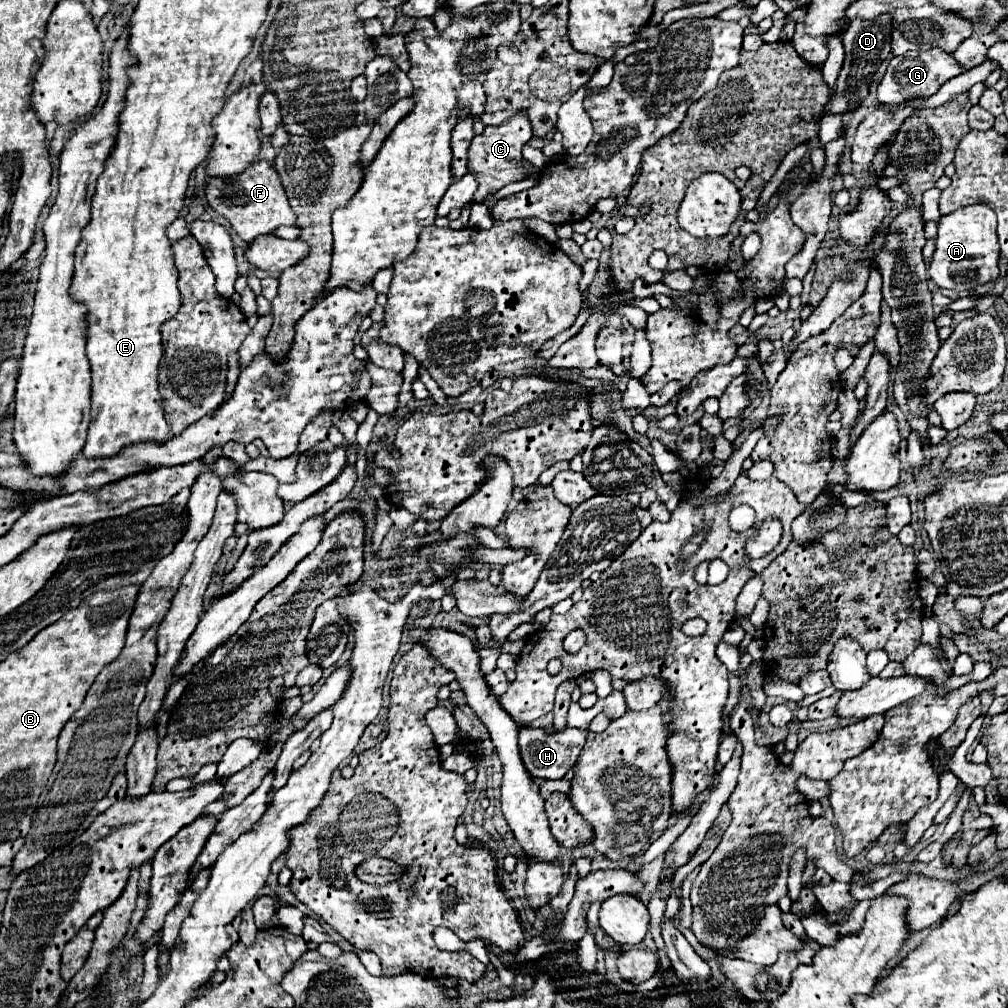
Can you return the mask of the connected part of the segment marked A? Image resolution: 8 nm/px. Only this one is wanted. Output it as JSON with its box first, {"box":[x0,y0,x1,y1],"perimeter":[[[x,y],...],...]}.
{"box":[927,204,999,292],"perimeter":[[[985,204],[965,206],[939,220],[939,234],[935,240],[935,254],[927,266],[929,280],[939,288],[971,292],[975,286],[997,280],[999,276],[999,244],[997,244],[997,218]]]}

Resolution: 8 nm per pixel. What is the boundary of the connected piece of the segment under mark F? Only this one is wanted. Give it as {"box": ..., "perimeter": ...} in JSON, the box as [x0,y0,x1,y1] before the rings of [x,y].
{"box":[205,160,295,244],"perimeter":[[[265,160],[251,164],[245,172],[237,176],[213,178],[205,188],[205,196],[209,206],[221,216],[225,216],[235,228],[235,232],[249,244],[261,234],[275,232],[279,226],[295,226],[295,214],[287,202],[281,180],[275,168]]]}

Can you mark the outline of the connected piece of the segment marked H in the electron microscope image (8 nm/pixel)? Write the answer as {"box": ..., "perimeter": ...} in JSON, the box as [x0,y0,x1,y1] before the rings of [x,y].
{"box":[519,726,587,780],"perimeter":[[[521,726],[519,728],[519,750],[521,750],[523,764],[533,778],[549,778],[549,780],[563,778],[575,764],[585,744],[585,738],[587,738],[587,730],[577,730],[577,728],[565,728],[559,734],[551,734],[543,728]]]}

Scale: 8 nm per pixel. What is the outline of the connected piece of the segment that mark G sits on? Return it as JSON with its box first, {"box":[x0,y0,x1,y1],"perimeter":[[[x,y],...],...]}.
{"box":[877,48,963,106],"perimeter":[[[931,48],[927,52],[919,52],[919,54],[901,54],[901,56],[893,56],[889,60],[889,68],[877,88],[877,100],[887,106],[899,106],[905,100],[913,100],[913,98],[927,98],[931,94],[935,94],[935,90],[939,90],[939,86],[943,82],[947,82],[949,78],[961,74],[963,68],[957,64],[957,60],[937,48]]]}

